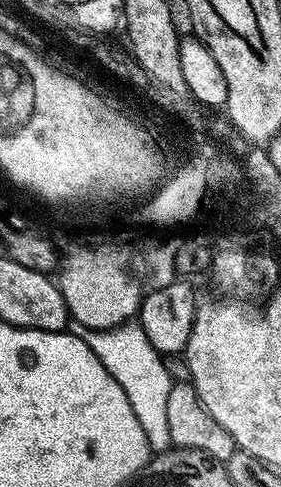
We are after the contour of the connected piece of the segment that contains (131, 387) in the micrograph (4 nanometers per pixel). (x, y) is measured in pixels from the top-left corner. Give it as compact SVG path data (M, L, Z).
M120 325L114 329L87 329L82 332L81 338L103 362L113 381L121 385L125 397L129 397L129 405L133 405L133 413L137 413L137 421L141 421L141 429L145 429L145 437L149 441L152 452L172 450L165 404L173 376L167 372L167 367L163 364L166 362L159 352L153 349L153 345L149 345L142 327Z

